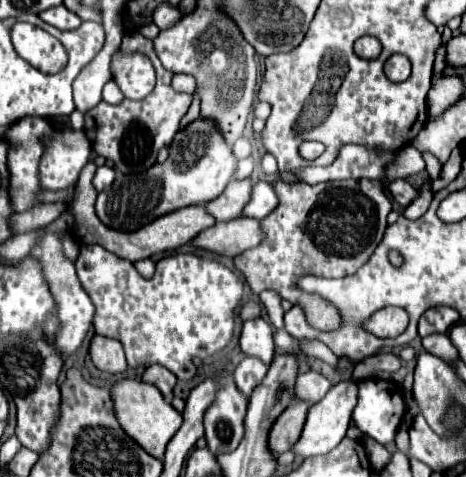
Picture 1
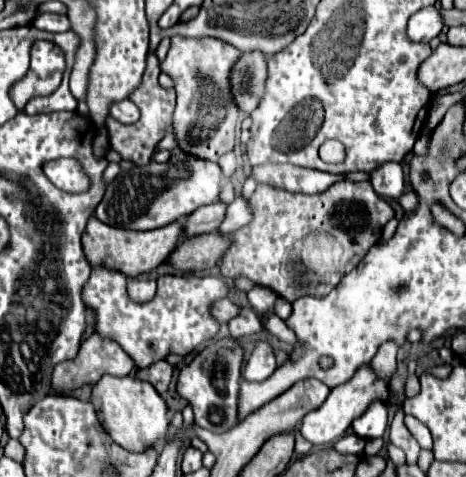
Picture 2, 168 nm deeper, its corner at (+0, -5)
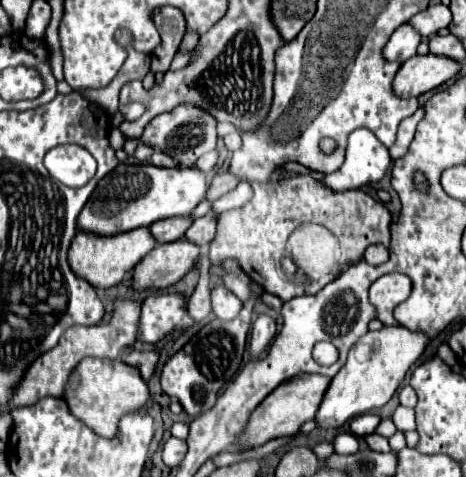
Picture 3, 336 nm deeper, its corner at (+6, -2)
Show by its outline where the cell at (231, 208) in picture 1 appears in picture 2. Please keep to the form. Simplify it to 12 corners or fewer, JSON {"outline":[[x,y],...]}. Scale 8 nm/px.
{"outline":[[224,202],[192,212],[186,236],[216,232],[226,216]]}

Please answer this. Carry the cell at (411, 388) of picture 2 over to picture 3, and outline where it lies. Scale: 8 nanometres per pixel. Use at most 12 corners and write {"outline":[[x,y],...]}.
{"outline":[[410,385],[402,387],[400,405],[416,407],[416,391]]}

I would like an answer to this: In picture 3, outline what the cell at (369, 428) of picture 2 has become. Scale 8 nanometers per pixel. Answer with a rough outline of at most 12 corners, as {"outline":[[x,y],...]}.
{"outline":[[364,413],[350,421],[358,437],[372,435],[382,419],[376,413]]}

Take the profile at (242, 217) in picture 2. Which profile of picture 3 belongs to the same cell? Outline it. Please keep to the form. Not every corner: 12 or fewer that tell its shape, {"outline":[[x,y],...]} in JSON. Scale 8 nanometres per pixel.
{"outline":[[216,215],[196,219],[186,239],[198,247],[210,245],[216,235]]}

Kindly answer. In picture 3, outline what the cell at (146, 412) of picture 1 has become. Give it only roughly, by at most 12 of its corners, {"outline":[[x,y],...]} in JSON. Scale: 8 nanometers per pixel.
{"outline":[[120,359],[80,361],[64,401],[114,437],[120,417],[146,405],[148,385]]}

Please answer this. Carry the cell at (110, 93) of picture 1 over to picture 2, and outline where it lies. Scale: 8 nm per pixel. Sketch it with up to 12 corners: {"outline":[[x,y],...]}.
{"outline":[[132,100],[114,102],[110,116],[122,124],[132,124],[140,112]]}

